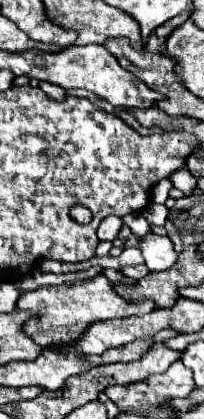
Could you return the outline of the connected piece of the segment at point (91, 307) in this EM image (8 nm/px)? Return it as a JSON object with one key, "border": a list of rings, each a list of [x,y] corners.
{"border":[[[98,275],[90,281],[78,281],[78,283],[62,283],[62,285],[52,285],[52,287],[40,287],[34,291],[26,291],[20,295],[16,309],[20,311],[36,311],[36,319],[26,321],[24,331],[41,347],[52,345],[66,345],[76,341],[82,331],[102,319],[118,319],[118,317],[132,317],[132,315],[146,315],[148,311],[156,309],[152,301],[144,303],[130,303],[122,299],[120,295],[114,293],[112,283],[104,277]]]}

